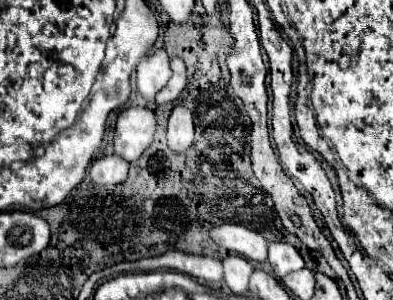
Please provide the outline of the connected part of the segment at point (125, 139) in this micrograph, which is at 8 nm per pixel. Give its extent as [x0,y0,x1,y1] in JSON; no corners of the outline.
[115,106,155,162]

